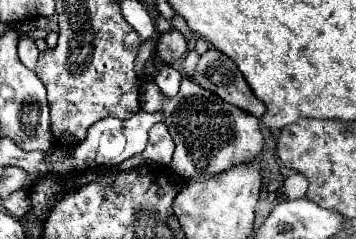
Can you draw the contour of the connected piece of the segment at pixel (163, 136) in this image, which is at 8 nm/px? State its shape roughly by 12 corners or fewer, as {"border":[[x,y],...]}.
{"border":[[164,123],[150,129],[146,163],[168,167],[174,141]]}

